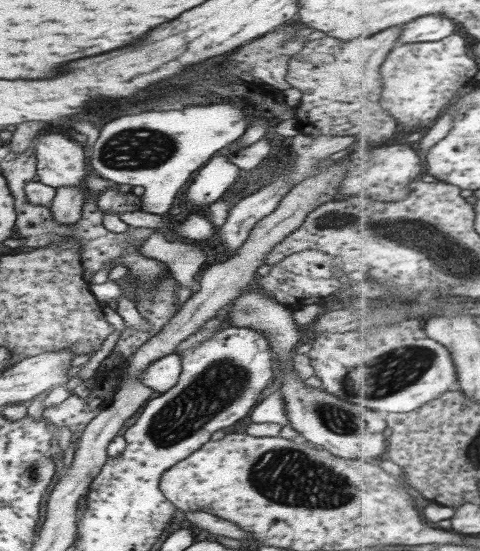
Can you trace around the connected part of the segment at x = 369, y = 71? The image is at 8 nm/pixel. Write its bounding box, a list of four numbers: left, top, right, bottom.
[284,26,403,142]

